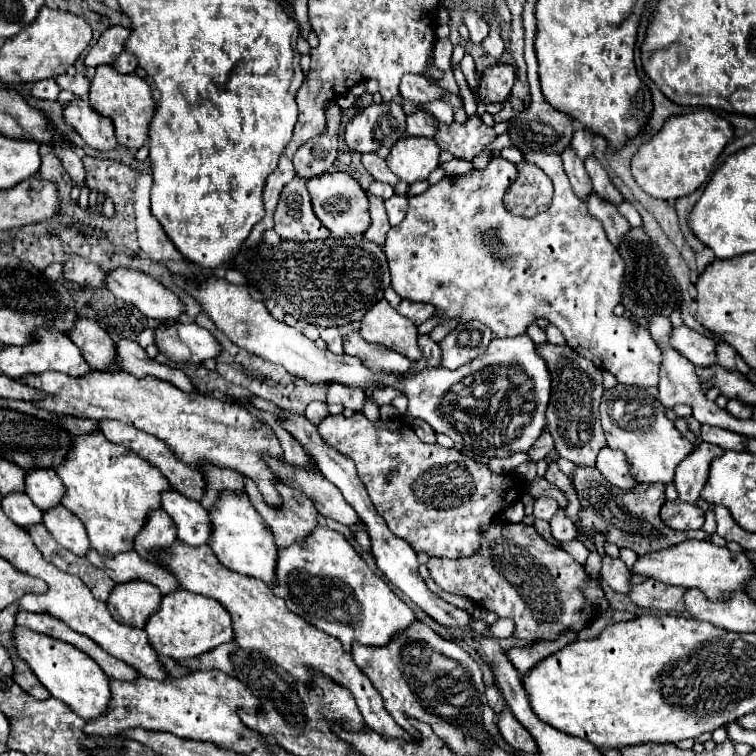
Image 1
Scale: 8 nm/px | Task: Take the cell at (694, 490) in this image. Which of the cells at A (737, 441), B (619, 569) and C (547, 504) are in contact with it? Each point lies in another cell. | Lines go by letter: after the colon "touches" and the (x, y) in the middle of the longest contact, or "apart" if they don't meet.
A: touches (714, 444)
B: apart
C: apart

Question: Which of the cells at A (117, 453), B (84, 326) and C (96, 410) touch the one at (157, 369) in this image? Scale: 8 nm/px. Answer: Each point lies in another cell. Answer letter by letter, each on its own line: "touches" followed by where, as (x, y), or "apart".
A: apart
B: touches (116, 355)
C: touches (157, 378)

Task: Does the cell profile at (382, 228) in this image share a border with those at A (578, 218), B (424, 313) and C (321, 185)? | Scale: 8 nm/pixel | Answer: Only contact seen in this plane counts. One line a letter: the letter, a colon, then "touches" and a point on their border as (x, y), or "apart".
A: touches (386, 236)
B: apart
C: touches (370, 216)

